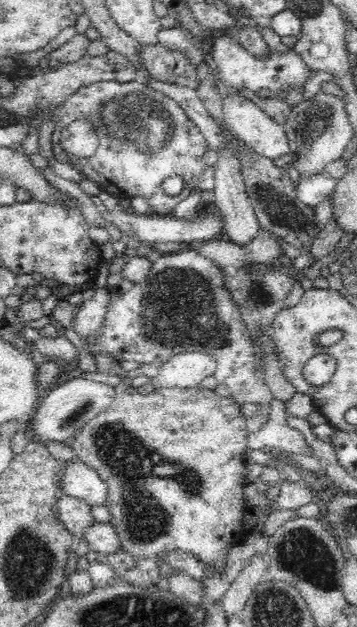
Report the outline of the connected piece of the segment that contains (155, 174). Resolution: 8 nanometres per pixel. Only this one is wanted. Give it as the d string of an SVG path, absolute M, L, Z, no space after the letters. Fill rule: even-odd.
M137 79L127 84L100 81L98 84L87 85L78 89L76 93L73 93L64 101L64 105L60 106L57 116L58 123L52 133L52 160L68 161L84 177L95 181L101 191L106 191L117 199L120 197L146 196L148 204L150 204L150 207L148 207L149 215L168 216L173 214L174 207L180 201L186 199L193 189L197 189L199 177L206 167L202 157L208 149L207 142L179 102L174 101L161 91L152 89L144 81ZM88 114L90 114L93 129L98 130L99 145L92 157L82 159L64 152L64 149L60 146L60 139L64 127L68 127L72 121L80 119L80 116L87 116ZM173 175L179 175L183 181L183 189L178 195L168 195L162 189L162 183Z

